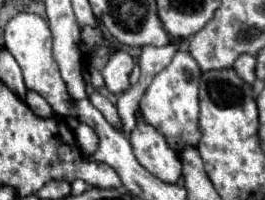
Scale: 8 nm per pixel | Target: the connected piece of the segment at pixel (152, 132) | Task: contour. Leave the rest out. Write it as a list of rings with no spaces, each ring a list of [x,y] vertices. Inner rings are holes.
[[[137,121],[135,131],[129,135],[129,143],[137,161],[151,175],[165,183],[177,183],[181,177],[181,161],[157,129],[151,129],[151,125]]]

